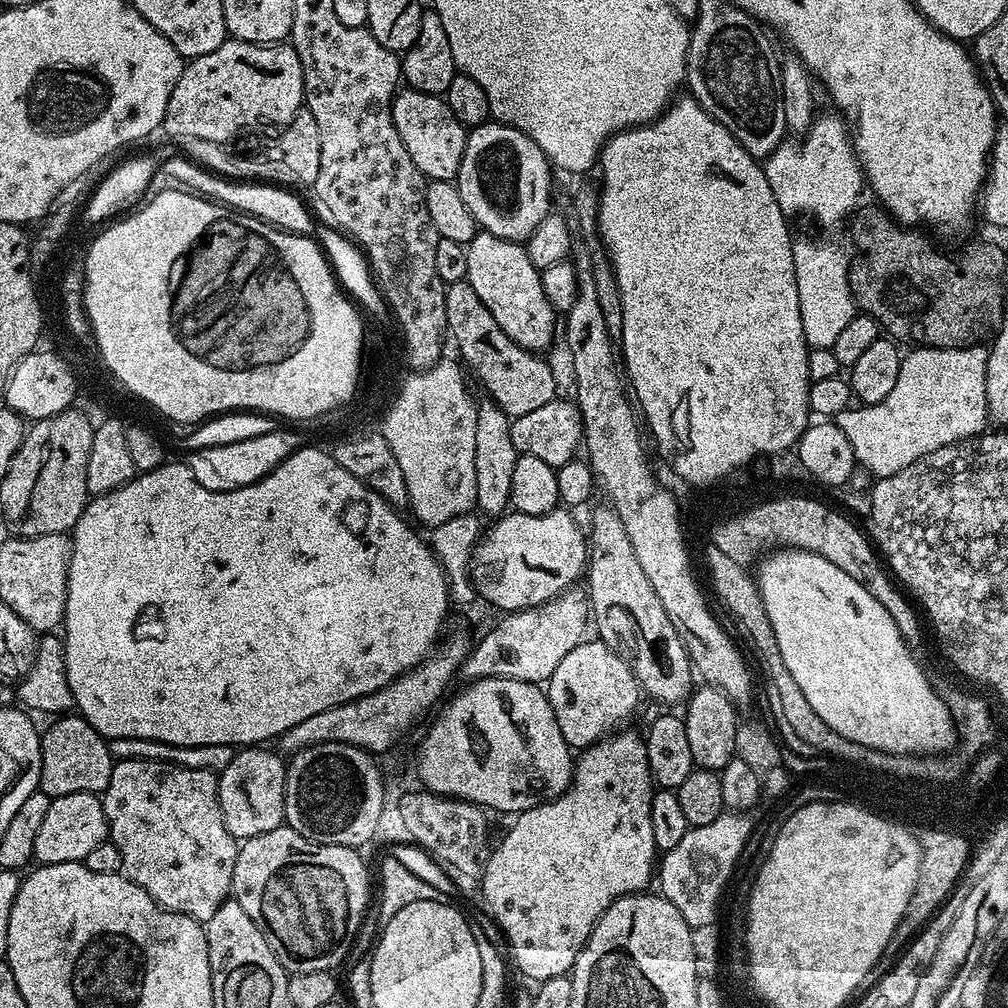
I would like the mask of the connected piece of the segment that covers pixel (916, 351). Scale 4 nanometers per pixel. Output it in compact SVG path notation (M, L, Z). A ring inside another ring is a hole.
M916 346L909 352L912 353L900 361L894 390L882 402L850 406L834 418L853 447L855 463L876 478L898 474L898 470L906 470L906 466L942 446L980 435L990 424L986 402L987 347Z

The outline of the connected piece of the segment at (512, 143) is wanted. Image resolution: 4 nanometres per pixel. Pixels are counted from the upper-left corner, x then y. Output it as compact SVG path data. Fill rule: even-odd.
M489 122L467 133L454 183L483 231L503 240L524 242L553 207L551 171L548 157L529 136Z

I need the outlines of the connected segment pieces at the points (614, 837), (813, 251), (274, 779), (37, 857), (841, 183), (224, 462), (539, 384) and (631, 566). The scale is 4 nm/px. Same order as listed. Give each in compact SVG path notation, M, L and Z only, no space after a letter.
M617 730L607 736L602 740L597 740L595 744L591 744L589 748L583 749L575 757L574 767L572 769L572 784L568 787L568 789L561 794L558 798L554 798L553 800L548 800L544 804L539 804L538 806L534 806L530 810L526 810L525 812L519 813L515 817L516 820L512 824L512 829L509 830L508 833L504 836L504 841L501 842L500 845L493 847L491 849L489 858L487 862L484 864L484 876L480 879L480 890L479 895L481 897L484 896L484 900L488 903L488 908L492 911L492 916L494 919L500 923L500 928L504 931L504 936L508 939L508 944L512 947L512 956L516 959L516 964L520 967L520 972L524 976L529 976L530 979L536 980L535 982L543 982L545 980L549 980L550 978L554 978L555 976L568 976L572 971L572 967L574 966L574 962L578 958L578 954L584 948L584 944L590 938L590 934L594 930L594 926L600 921L602 918L602 914L606 914L606 910L609 908L613 902L615 902L618 898L622 898L623 896L635 896L637 892L643 892L649 886L648 883L653 883L654 880L654 861L658 856L658 849L656 847L656 843L654 842L654 829L650 823L650 802L652 801L652 793L654 791L654 781L652 779L652 771L650 770L650 766L648 765L648 759L646 758L646 746L644 745L644 741L642 739L641 733L636 732L624 732L625 730Z
M800 240L794 244L794 274L798 282L798 306L802 314L802 334L809 348L830 348L838 338L846 322L857 315L856 301L852 299L852 291L848 285L848 269L850 267L849 253L844 253L832 240Z
M244 746L239 750L233 751L232 761L230 766L226 766L226 770L222 770L218 773L218 779L220 785L218 786L218 802L220 803L220 809L222 810L222 822L226 822L226 830L230 830L230 834L237 840L237 842L243 842L254 838L258 834L266 834L270 830L281 827L285 823L284 818L284 787L286 786L286 778L288 777L288 769L286 767L286 760L279 751L273 750L268 746Z
M79 792L53 796L50 810L34 838L34 860L37 865L61 864L62 862L81 863L94 846L109 839L108 819L104 813L104 801L97 793Z
M817 115L813 119L812 128L799 142L781 142L762 164L766 182L770 182L770 190L774 190L774 198L778 198L778 206L784 215L789 218L813 216L824 228L832 228L844 215L847 217L857 207L856 199L859 198L860 191L865 191L866 188L866 173L860 167L860 159L852 148L848 126L843 119L833 116Z
M275 430L232 444L191 450L187 453L186 463L199 485L215 492L229 492L230 489L242 488L267 476L287 458L289 453L295 451L297 444L298 441L292 435Z
M467 279L449 283L444 289L444 297L446 298L448 332L451 339L452 336L456 339L456 348L460 351L461 356L459 359L470 376L470 371L472 371L473 378L488 391L485 392L487 399L496 403L509 418L530 414L530 410L538 410L538 406L546 406L546 402L557 399L556 376L552 373L551 366L543 360L545 357L515 344L504 333L502 326L498 326L498 322L494 322L494 314L490 314L490 310L486 310L482 298L478 298L478 294L474 294L474 286L470 286Z
M601 502L593 510L592 533L587 533L586 543L586 599L595 635L630 666L647 699L649 696L660 704L683 705L694 691L692 659L684 649L678 630L674 630L674 622L670 622L670 614L662 610L662 601L654 594L650 578L646 578L634 555L634 546L630 546L622 520L607 503Z

